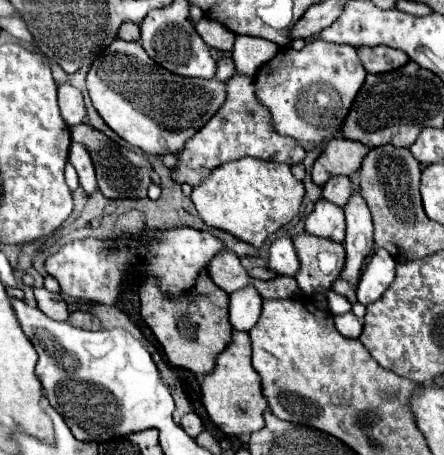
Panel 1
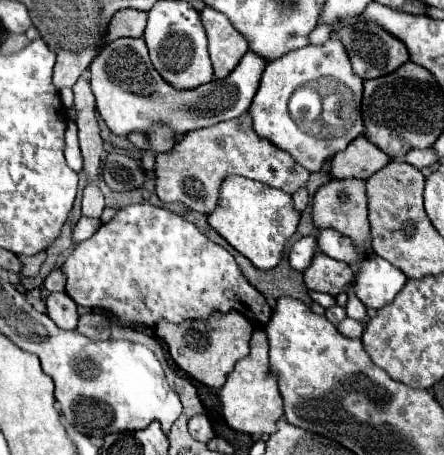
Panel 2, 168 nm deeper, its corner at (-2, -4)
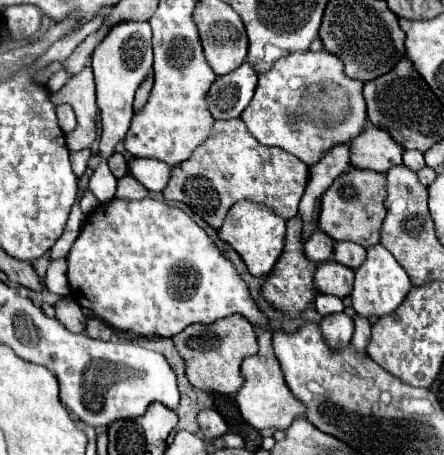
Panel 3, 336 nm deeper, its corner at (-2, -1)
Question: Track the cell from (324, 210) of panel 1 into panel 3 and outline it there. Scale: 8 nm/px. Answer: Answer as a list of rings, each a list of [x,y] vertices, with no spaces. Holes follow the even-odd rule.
[[[336,241],[334,245],[334,261],[356,269],[362,265],[362,261],[366,259],[366,249],[358,243],[350,243],[350,241]]]

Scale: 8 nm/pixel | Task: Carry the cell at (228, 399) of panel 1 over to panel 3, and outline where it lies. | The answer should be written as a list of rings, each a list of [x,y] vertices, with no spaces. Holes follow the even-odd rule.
[[[262,331],[258,333],[258,353],[252,357],[246,357],[242,361],[242,377],[244,377],[244,385],[238,389],[236,393],[236,405],[240,409],[242,419],[252,425],[254,429],[286,429],[286,425],[290,425],[296,417],[302,417],[304,413],[304,405],[290,393],[290,389],[286,387],[280,363],[272,351],[272,333],[270,331]]]

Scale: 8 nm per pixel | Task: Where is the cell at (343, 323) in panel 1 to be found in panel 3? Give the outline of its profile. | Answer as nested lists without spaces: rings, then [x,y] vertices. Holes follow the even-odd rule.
[[[334,313],[334,315],[326,315],[320,323],[322,327],[322,335],[326,339],[326,343],[332,349],[340,349],[344,347],[354,333],[354,321],[352,317],[348,317],[346,313]]]

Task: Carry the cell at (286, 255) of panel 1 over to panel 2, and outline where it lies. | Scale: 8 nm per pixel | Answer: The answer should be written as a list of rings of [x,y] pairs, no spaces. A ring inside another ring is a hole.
[[[316,236],[300,238],[300,240],[292,246],[292,250],[290,250],[290,256],[288,256],[290,266],[292,266],[294,270],[304,272],[304,270],[310,266],[312,258],[316,256],[316,252],[318,252],[318,240],[316,240]]]

